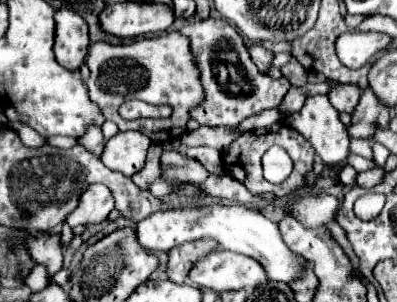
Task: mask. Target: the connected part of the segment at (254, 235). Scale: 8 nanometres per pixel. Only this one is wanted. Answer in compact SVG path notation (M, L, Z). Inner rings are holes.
M212 204L208 208L174 208L170 212L156 212L136 226L136 234L142 248L150 252L168 252L170 248L184 242L214 238L222 248L258 260L262 268L266 268L266 276L278 282L298 280L308 268L308 262L284 244L278 224L270 222L262 212L242 204Z

